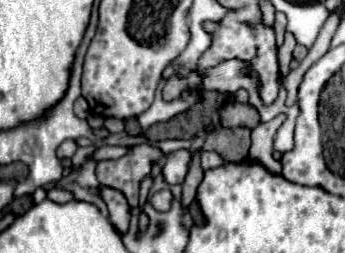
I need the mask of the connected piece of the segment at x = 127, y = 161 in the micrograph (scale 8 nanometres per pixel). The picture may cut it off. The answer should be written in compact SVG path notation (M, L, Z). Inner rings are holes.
M137 144L137 146L131 146L131 150L117 160L97 162L95 174L101 184L121 190L129 200L131 188L133 188L133 194L137 194L141 180L151 172L153 164L159 162L161 158L163 158L163 152L157 146Z

